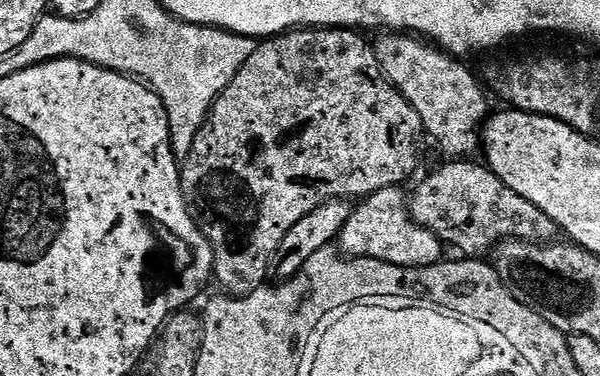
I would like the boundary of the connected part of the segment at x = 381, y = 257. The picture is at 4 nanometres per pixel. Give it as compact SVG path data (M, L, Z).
M401 187L385 188L365 197L355 207L354 212L348 218L344 230L338 235L336 244L347 257L376 258L380 262L388 262L392 266L404 266L405 268L419 268L420 266L432 266L443 259L444 245L427 228L421 226L410 217L410 206L407 193Z

